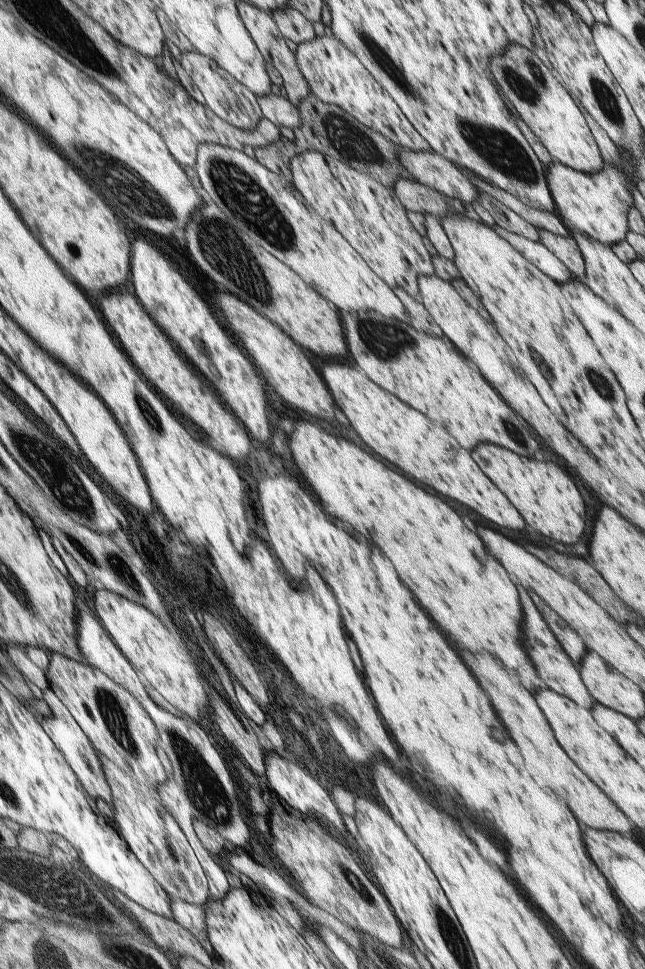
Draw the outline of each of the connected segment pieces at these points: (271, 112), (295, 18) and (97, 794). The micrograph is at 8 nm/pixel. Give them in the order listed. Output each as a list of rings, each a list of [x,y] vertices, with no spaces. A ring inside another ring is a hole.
[[[267,94],[257,98],[259,108],[263,112],[263,116],[273,122],[275,126],[285,126],[291,130],[297,130],[301,126],[301,114],[299,110],[289,102],[289,98],[283,96],[275,96],[275,94]]]
[[[287,6],[285,10],[271,12],[271,16],[273,16],[273,20],[275,20],[275,24],[277,24],[283,38],[289,38],[295,44],[311,42],[315,38],[311,22],[305,16],[301,16],[297,10]]]
[[[47,688],[43,690],[43,700],[47,702],[49,710],[51,710],[51,718],[43,718],[41,726],[45,730],[45,734],[51,738],[51,742],[57,746],[57,750],[63,754],[63,758],[67,760],[67,764],[71,766],[71,770],[77,774],[81,786],[85,788],[85,792],[89,792],[89,796],[93,796],[95,800],[101,802],[101,806],[105,808],[105,812],[111,812],[111,790],[107,780],[103,778],[103,770],[99,770],[99,762],[97,762],[97,750],[93,748],[93,744],[89,742],[89,738],[83,734],[81,726],[73,720],[73,716],[69,714],[69,710],[65,708],[65,704],[59,700],[59,696]]]

